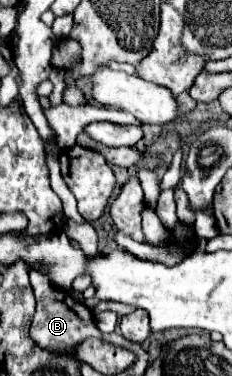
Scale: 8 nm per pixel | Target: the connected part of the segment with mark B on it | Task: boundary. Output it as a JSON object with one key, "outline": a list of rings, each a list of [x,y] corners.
{"outline":[[[29,270],[29,280],[32,284],[32,290],[36,299],[36,310],[34,312],[34,320],[32,320],[32,328],[30,328],[30,336],[32,340],[42,346],[42,348],[48,348],[52,352],[68,352],[72,346],[76,346],[78,342],[90,338],[90,336],[96,336],[96,338],[108,338],[108,342],[120,346],[120,348],[136,348],[136,344],[132,344],[130,340],[122,338],[120,334],[112,332],[112,334],[102,334],[96,326],[96,320],[94,320],[94,314],[82,304],[82,302],[68,302],[68,298],[64,300],[62,292],[52,286],[48,282],[48,278],[36,270]]]}

